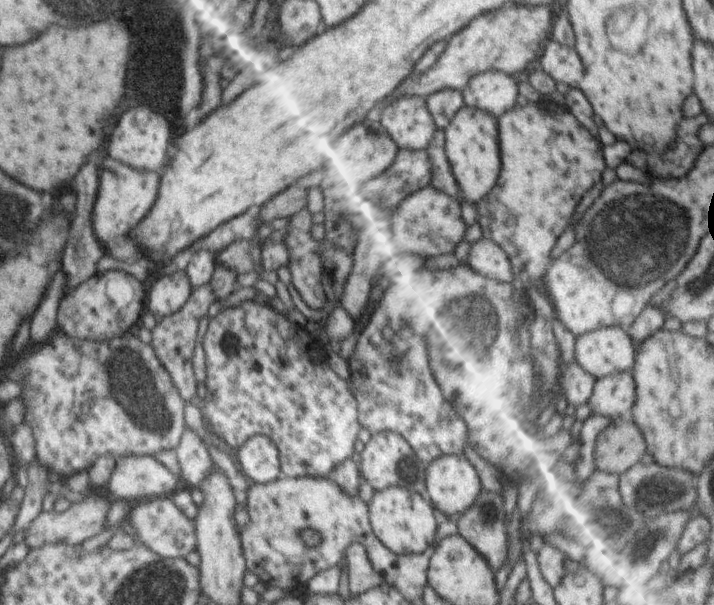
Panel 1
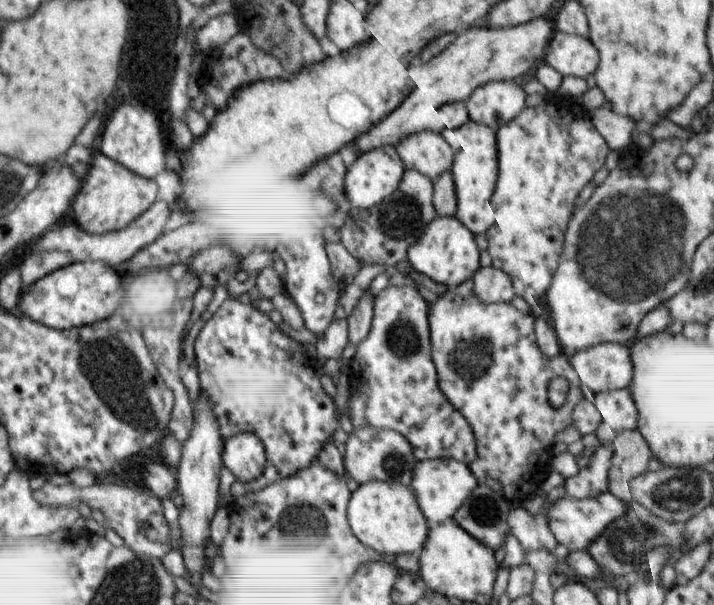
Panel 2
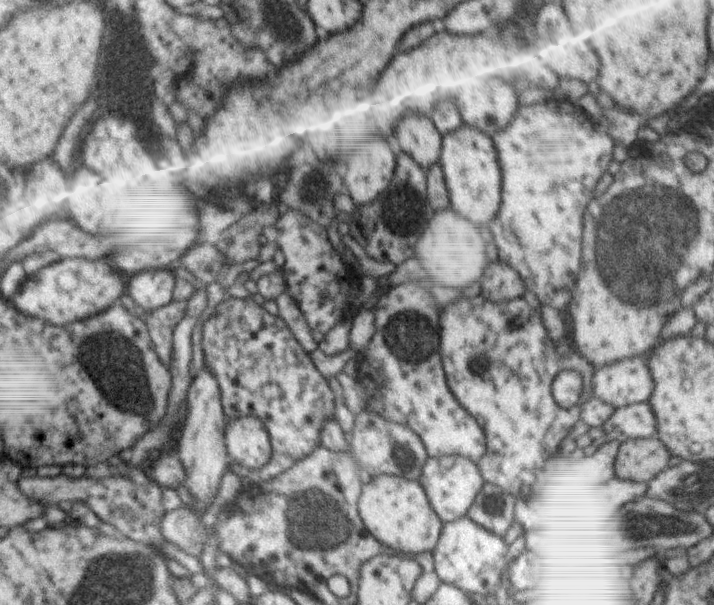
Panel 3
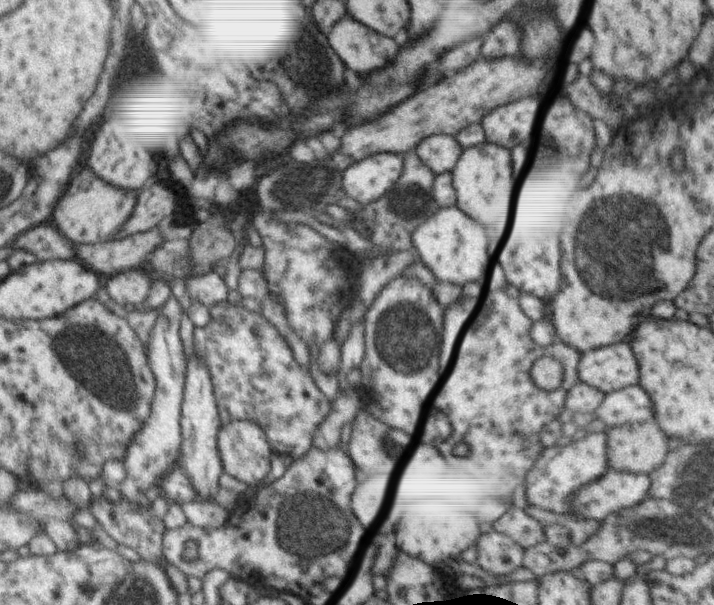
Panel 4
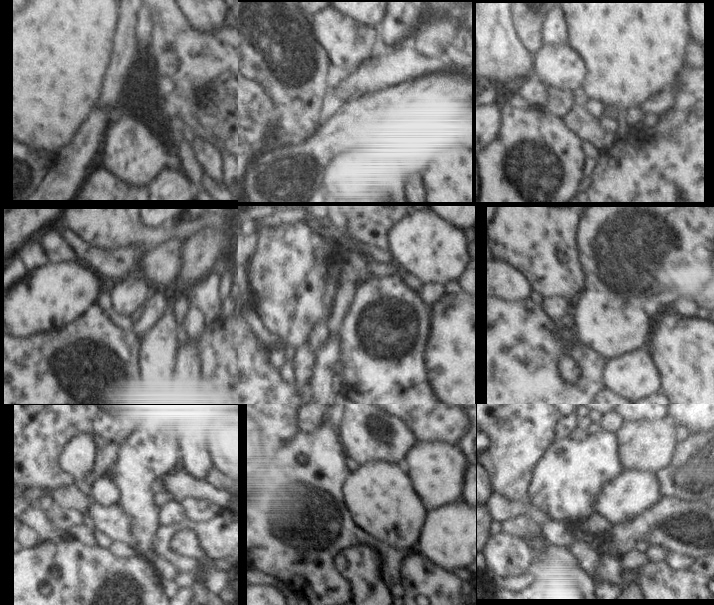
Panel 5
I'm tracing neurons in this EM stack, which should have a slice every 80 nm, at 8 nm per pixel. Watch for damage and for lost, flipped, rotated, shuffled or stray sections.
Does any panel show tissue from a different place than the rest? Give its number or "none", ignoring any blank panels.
none

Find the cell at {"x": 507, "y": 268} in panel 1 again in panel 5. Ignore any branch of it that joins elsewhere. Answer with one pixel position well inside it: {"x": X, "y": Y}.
{"x": 498, "y": 280}

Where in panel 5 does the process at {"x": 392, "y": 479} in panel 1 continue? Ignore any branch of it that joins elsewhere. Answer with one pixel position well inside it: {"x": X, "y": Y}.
{"x": 369, "y": 435}

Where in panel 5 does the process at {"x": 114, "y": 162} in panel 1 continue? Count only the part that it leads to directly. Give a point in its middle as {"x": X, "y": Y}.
{"x": 99, "y": 215}

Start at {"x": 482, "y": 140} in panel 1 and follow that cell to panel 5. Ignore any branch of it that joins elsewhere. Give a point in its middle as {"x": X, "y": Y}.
{"x": 455, "y": 182}

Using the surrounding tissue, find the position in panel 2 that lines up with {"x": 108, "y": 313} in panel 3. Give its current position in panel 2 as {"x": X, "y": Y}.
{"x": 101, "y": 317}

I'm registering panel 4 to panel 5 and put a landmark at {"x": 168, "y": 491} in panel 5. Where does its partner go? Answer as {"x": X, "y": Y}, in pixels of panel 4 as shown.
{"x": 170, "y": 495}

